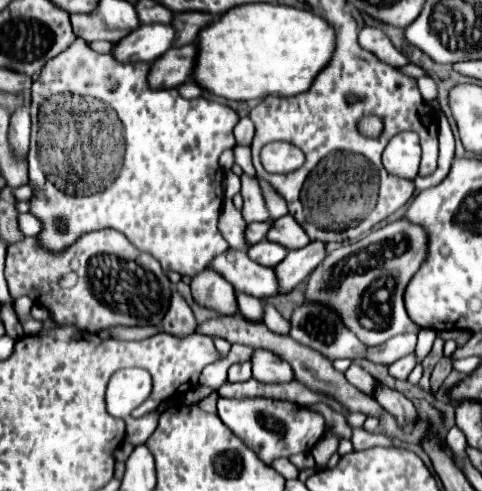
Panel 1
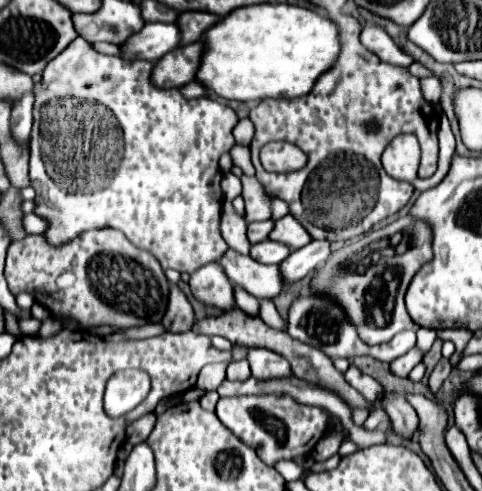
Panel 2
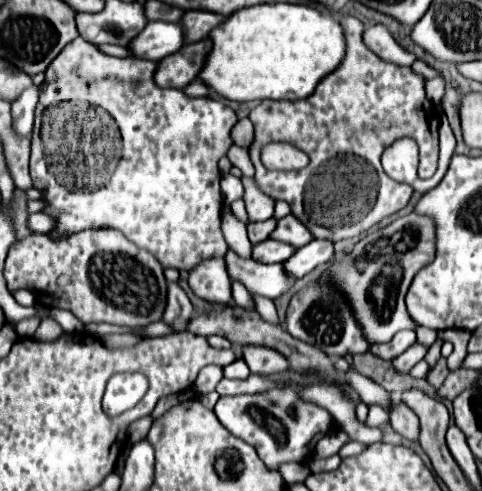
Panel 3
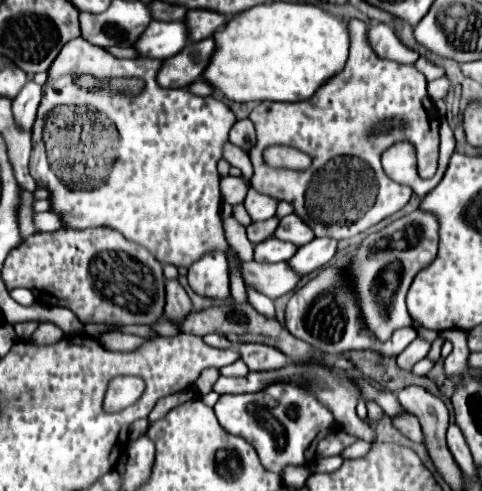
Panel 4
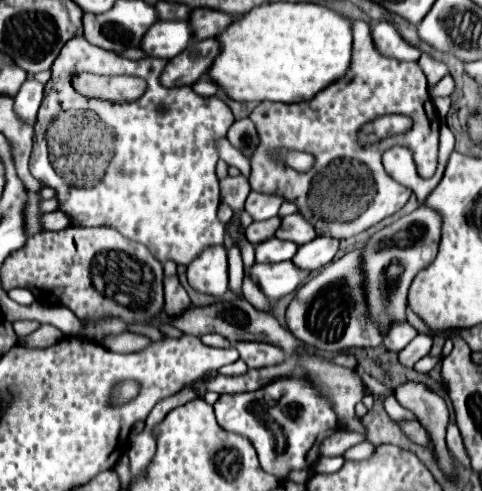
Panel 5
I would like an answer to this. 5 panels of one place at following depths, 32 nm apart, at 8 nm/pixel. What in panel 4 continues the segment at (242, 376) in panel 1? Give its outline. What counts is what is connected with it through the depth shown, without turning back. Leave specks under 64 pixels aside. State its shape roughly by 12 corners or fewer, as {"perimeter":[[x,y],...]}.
{"perimeter":[[242,360],[224,366],[224,376],[246,376],[248,366]]}

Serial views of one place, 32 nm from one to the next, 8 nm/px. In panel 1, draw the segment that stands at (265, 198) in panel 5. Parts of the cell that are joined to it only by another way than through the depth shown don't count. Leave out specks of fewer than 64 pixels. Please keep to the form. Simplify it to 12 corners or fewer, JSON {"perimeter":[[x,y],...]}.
{"perimeter":[[242,178],[242,216],[250,222],[270,220],[256,178]]}

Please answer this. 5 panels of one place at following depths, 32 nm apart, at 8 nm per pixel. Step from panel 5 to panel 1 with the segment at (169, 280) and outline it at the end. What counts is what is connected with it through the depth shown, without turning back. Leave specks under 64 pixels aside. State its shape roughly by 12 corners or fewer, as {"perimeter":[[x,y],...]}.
{"perimeter":[[172,290],[162,330],[186,336],[196,318],[178,290]]}

